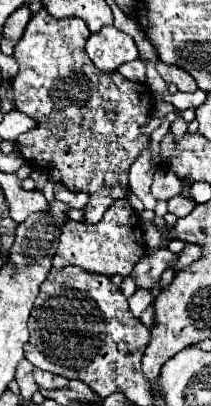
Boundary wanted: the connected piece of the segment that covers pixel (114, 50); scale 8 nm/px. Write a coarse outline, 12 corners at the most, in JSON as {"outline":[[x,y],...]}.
{"outline":[[113,25],[93,33],[85,53],[103,73],[139,57]]}

